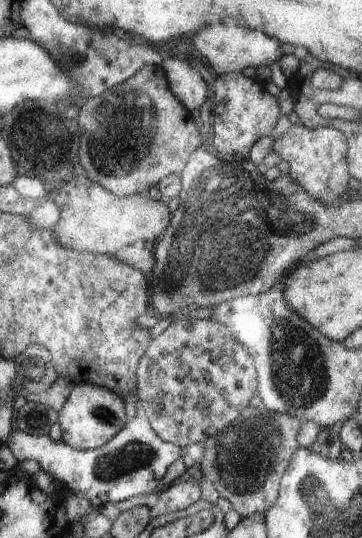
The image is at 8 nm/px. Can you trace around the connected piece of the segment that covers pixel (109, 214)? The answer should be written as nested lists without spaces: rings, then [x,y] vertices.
[[[79,173],[75,180],[61,185],[61,192],[55,200],[62,210],[59,222],[53,230],[58,241],[73,250],[93,250],[94,253],[116,255],[119,249],[129,245],[142,244],[152,247],[170,228],[173,213],[167,203],[153,200],[147,193],[133,193],[120,197],[105,190],[85,173]]]

